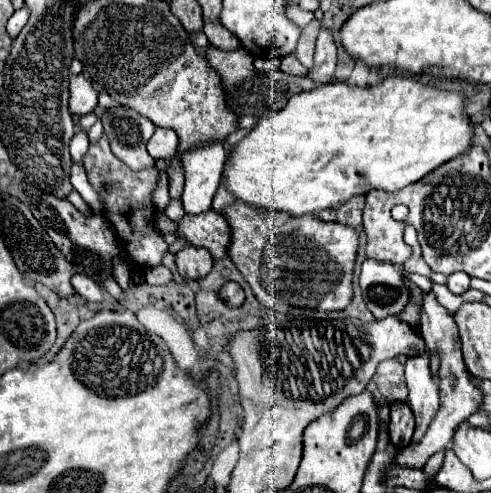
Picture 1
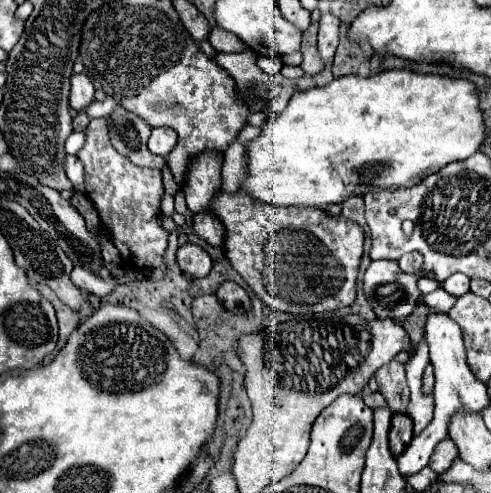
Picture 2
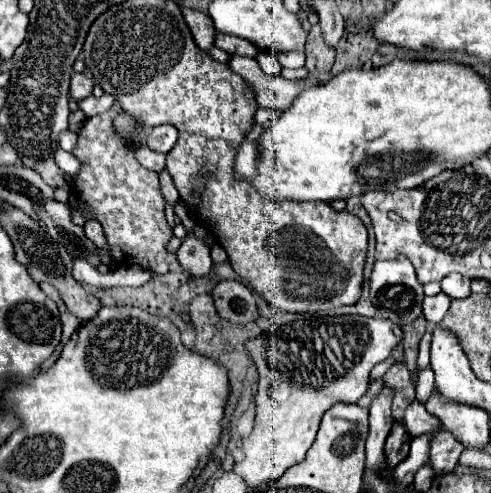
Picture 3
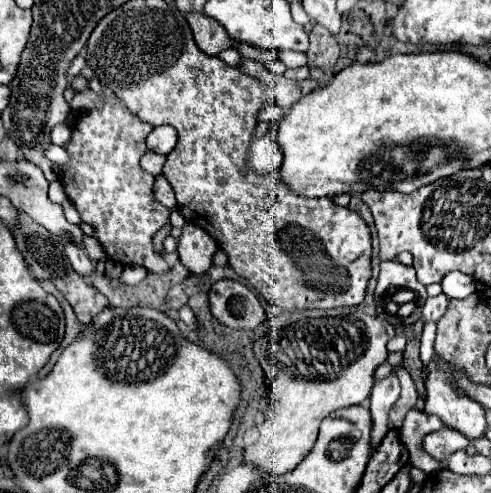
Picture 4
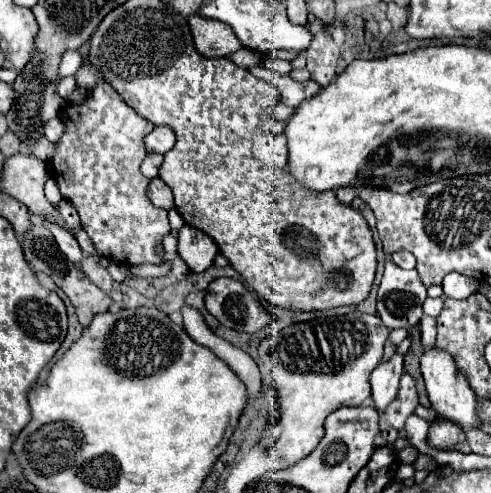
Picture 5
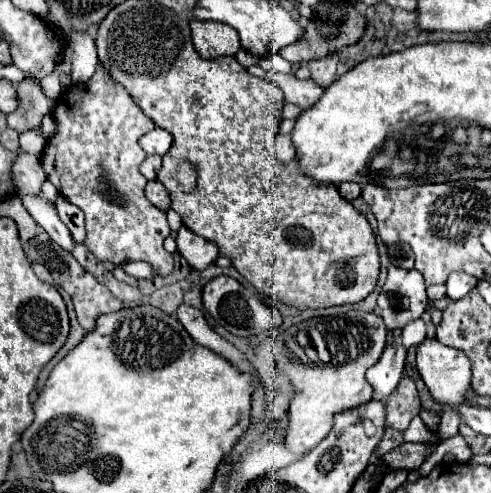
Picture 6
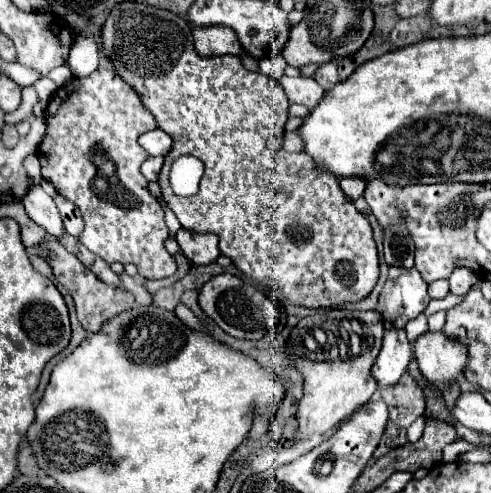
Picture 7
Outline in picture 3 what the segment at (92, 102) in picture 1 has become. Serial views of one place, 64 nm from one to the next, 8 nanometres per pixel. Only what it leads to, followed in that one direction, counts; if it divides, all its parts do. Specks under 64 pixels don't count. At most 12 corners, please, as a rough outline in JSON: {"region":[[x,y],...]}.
{"region":[[72,74],[70,96],[78,102],[92,94],[92,80]]}

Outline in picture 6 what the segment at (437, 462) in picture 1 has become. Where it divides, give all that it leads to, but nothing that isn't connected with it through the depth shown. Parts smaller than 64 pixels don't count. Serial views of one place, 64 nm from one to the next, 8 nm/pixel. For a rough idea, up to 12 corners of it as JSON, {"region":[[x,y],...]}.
{"region":[[444,408],[440,420],[440,436],[458,434],[460,416],[454,408]]}

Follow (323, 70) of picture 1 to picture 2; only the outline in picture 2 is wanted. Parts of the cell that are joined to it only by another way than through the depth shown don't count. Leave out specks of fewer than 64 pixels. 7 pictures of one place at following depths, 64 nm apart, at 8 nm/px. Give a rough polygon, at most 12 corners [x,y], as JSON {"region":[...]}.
{"region":[[322,12],[318,52],[332,64],[340,38],[340,18]]}

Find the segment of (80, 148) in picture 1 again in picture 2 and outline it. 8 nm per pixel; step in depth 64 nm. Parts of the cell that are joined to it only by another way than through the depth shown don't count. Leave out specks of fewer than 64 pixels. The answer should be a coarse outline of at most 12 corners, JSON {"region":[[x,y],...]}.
{"region":[[72,132],[64,142],[68,154],[84,146],[84,134]]}

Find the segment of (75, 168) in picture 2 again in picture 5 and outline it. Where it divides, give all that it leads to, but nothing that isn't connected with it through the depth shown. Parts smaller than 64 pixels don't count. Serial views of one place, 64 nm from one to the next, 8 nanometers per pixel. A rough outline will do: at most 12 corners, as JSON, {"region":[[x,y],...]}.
{"region":[[46,138],[28,148],[28,154],[48,162],[54,156],[54,144]]}

